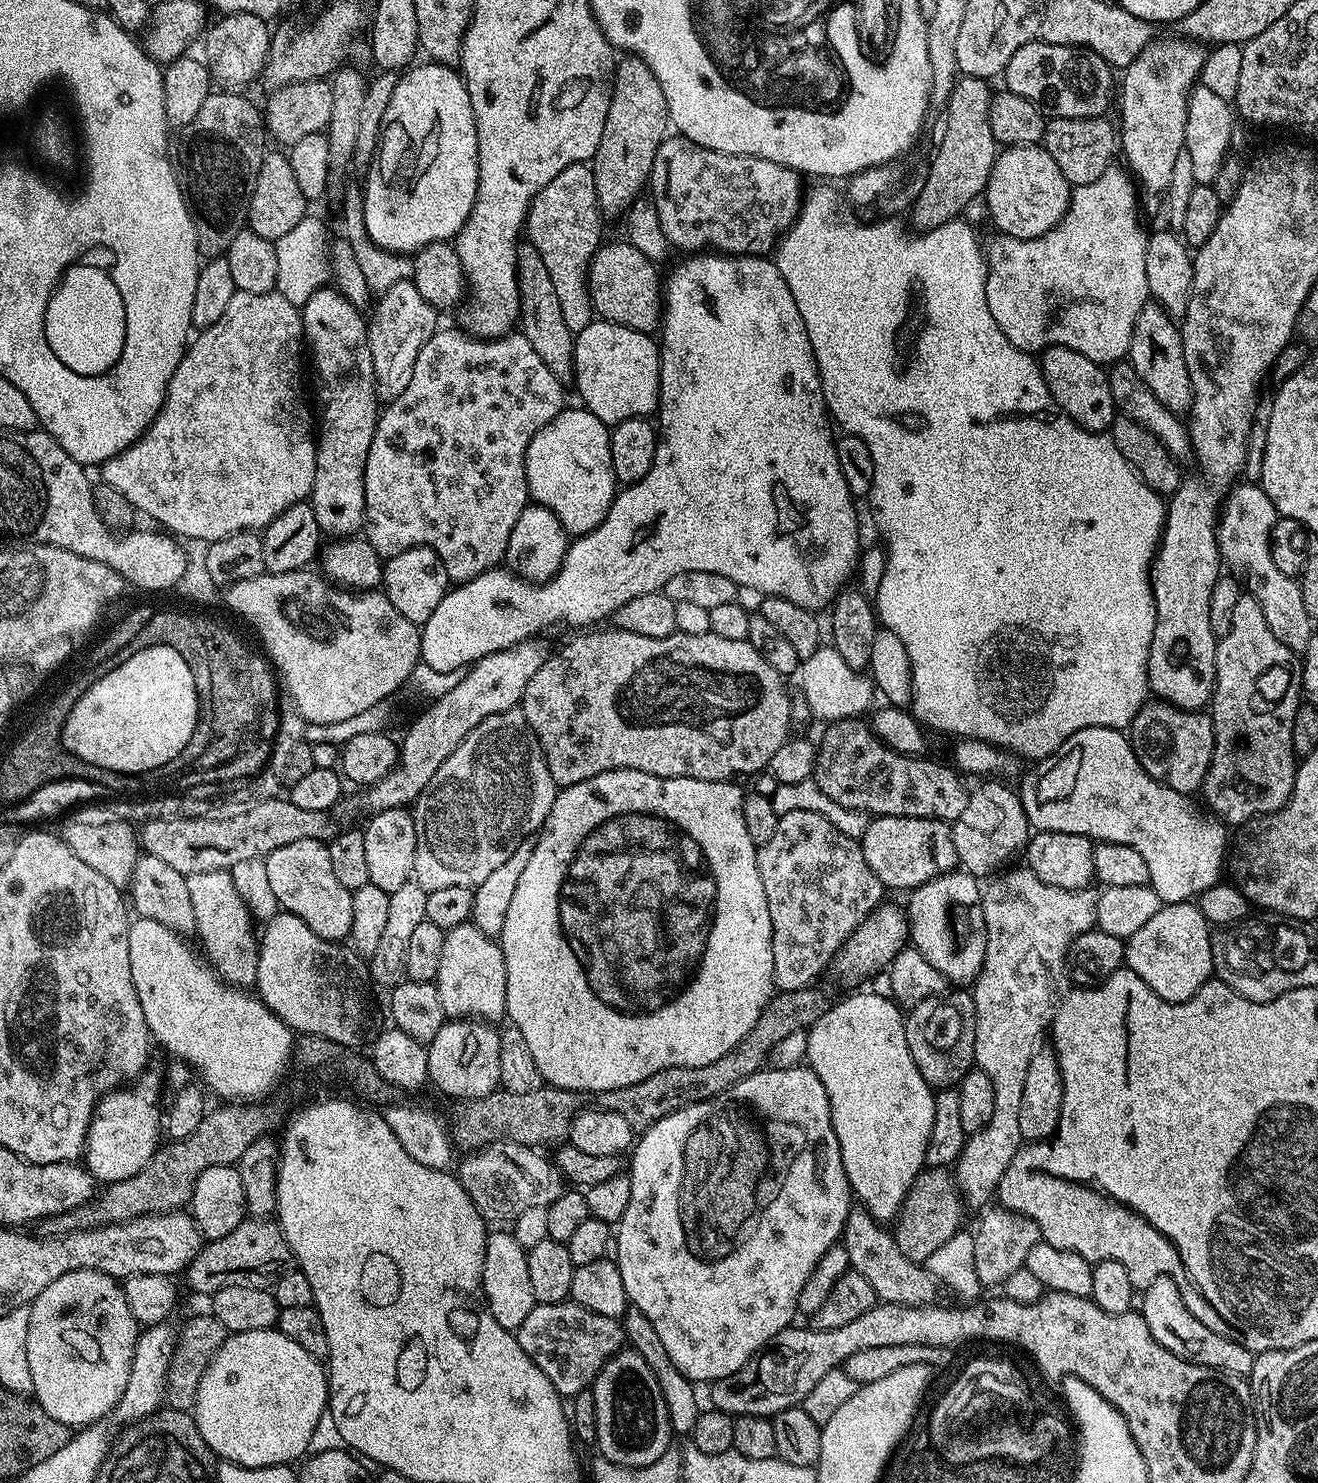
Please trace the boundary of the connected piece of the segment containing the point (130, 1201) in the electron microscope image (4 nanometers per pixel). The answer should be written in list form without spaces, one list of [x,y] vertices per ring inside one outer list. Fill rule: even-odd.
[[[224,1102],[221,1108],[205,1111],[198,1130],[190,1138],[165,1143],[130,1178],[101,1187],[87,1204],[72,1208],[57,1216],[49,1216],[42,1227],[48,1236],[62,1236],[68,1232],[86,1228],[102,1228],[108,1224],[122,1224],[152,1213],[174,1212],[183,1209],[194,1194],[194,1182],[198,1174],[210,1166],[235,1166],[246,1154],[246,1146],[260,1136],[269,1135],[272,1124],[272,1108],[268,1102]]]

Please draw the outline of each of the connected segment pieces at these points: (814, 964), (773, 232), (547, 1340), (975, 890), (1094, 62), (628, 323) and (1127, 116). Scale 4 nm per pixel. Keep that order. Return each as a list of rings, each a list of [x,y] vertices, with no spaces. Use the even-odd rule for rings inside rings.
[[[798,810],[782,815],[770,842],[757,847],[756,861],[758,874],[762,874],[762,890],[766,890],[766,902],[770,906],[775,987],[781,992],[809,987],[819,981],[816,979],[826,972],[856,928],[880,907],[886,895],[884,883],[870,870],[859,839],[842,834],[828,818],[813,811]]]
[[[679,134],[669,135],[658,146],[658,154],[654,158],[654,166],[650,177],[650,201],[655,206],[658,214],[658,220],[661,222],[662,232],[668,239],[669,245],[673,249],[681,248],[684,254],[704,254],[711,250],[716,254],[726,256],[763,256],[767,257],[780,242],[780,237],[792,227],[792,224],[798,218],[800,205],[804,203],[806,195],[806,184],[802,179],[801,173],[795,172],[790,166],[782,166],[778,162],[770,162],[766,158],[757,156],[739,156],[738,154],[722,154],[710,150],[706,146],[698,146],[690,142],[685,136]]]
[[[571,1298],[560,1304],[535,1304],[530,1314],[526,1314],[526,1322],[515,1329],[514,1335],[534,1366],[550,1378],[564,1398],[591,1389],[604,1364],[626,1344],[624,1326],[620,1320],[606,1318],[606,1314],[594,1314],[594,1310],[586,1310],[586,1306],[577,1304]]]
[[[953,870],[911,889],[909,896],[912,897],[906,903],[906,913],[911,943],[953,985],[971,985],[986,958],[981,881],[968,871]]]
[[[1035,40],[1026,46],[1018,46],[1014,50],[1014,58],[1004,68],[1002,80],[1005,80],[1007,91],[1018,94],[1030,102],[1034,102],[1036,107],[1053,117],[1062,118],[1090,118],[1091,116],[1100,118],[1105,115],[1108,107],[1114,104],[1114,80],[1112,84],[1114,69],[1112,65],[1106,63],[1096,52],[1089,52],[1087,48],[1077,48],[1075,44],[1051,44]]]
[[[627,241],[603,243],[592,256],[588,267],[588,293],[595,313],[601,318],[624,325],[630,329],[649,334],[655,333],[663,319],[663,285],[658,276],[657,265],[650,261],[638,248]]]
[[[1187,38],[1176,40],[1153,39],[1147,44],[1123,69],[1124,81],[1118,84],[1118,108],[1120,104],[1120,124],[1118,120],[1118,148],[1124,152],[1123,163],[1139,191],[1148,196],[1163,197],[1168,190],[1170,174],[1174,170],[1174,161],[1178,154],[1184,151],[1184,131],[1186,130],[1186,110],[1188,108],[1188,93],[1199,81],[1200,71],[1206,55],[1205,45]]]

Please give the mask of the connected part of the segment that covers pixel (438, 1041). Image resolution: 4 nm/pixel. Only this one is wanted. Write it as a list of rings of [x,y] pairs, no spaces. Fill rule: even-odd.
[[[479,1018],[449,1019],[438,1034],[434,1034],[427,1049],[431,1087],[436,1087],[444,1096],[452,1096],[453,1101],[486,1098],[486,1094],[501,1087],[498,1062],[500,1034],[489,1021]]]

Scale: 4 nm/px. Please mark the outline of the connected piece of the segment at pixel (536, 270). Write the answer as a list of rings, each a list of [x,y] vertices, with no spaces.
[[[524,242],[516,253],[516,277],[520,283],[520,319],[519,331],[538,350],[538,358],[546,362],[550,374],[562,382],[573,379],[574,369],[574,334],[570,326],[562,318],[562,305],[558,302],[558,294],[554,290],[554,282],[550,282],[550,274],[546,270],[546,262],[542,262],[542,254],[534,250],[534,246]]]

